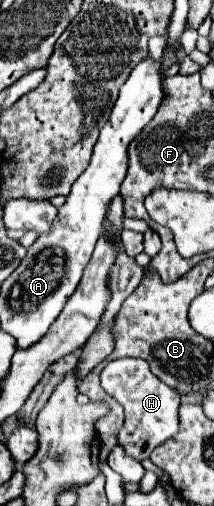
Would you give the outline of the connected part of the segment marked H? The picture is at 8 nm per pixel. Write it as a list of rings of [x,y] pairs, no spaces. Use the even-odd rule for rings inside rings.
[[[135,357],[109,361],[101,371],[101,387],[125,409],[125,425],[119,431],[117,439],[133,459],[137,461],[147,459],[157,445],[161,445],[165,439],[177,433],[179,429],[177,411],[181,405],[181,395],[175,393],[175,389],[167,387],[163,381],[159,381],[151,373],[147,361]]]

